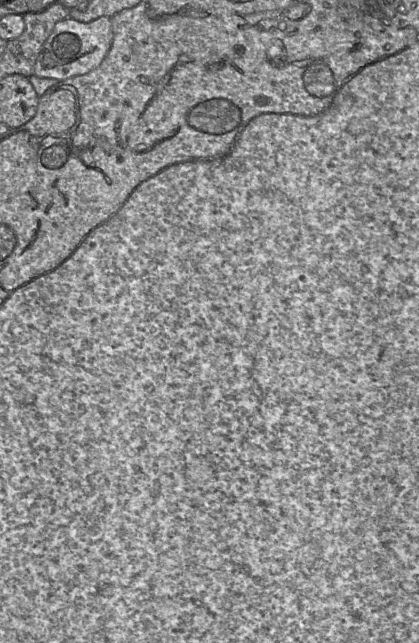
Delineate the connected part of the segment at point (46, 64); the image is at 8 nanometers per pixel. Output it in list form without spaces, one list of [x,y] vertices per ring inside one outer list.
[[[67,17],[58,21],[45,41],[35,63],[34,75],[58,81],[87,74],[96,69],[109,52],[113,41],[111,18],[99,17],[89,23]]]

